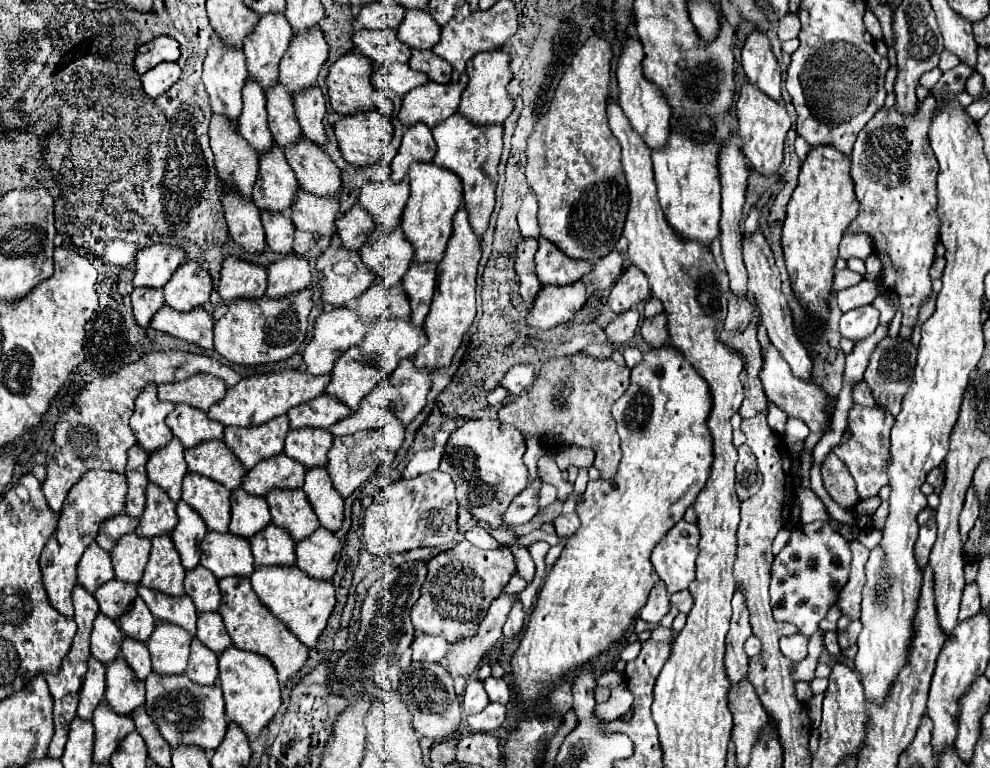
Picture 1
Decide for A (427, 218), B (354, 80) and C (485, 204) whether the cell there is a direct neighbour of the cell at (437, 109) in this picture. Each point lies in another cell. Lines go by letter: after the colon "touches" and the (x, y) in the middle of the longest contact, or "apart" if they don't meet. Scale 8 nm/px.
A: apart
B: apart
C: touches (444, 120)

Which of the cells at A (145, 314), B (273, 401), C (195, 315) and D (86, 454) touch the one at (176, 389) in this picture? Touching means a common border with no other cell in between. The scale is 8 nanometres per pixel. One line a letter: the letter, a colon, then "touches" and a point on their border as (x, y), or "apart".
A: apart
B: touches (218, 400)
C: apart
D: touches (196, 375)

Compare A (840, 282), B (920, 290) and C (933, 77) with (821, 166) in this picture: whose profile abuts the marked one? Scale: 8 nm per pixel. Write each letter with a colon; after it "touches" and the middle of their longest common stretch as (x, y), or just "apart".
A: touches (832, 280)
B: touches (853, 192)
C: apart

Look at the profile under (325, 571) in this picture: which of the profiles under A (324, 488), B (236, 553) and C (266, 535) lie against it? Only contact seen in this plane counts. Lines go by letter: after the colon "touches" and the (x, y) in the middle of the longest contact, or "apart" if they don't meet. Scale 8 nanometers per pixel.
A: touches (328, 529)
B: apart
C: touches (295, 553)

